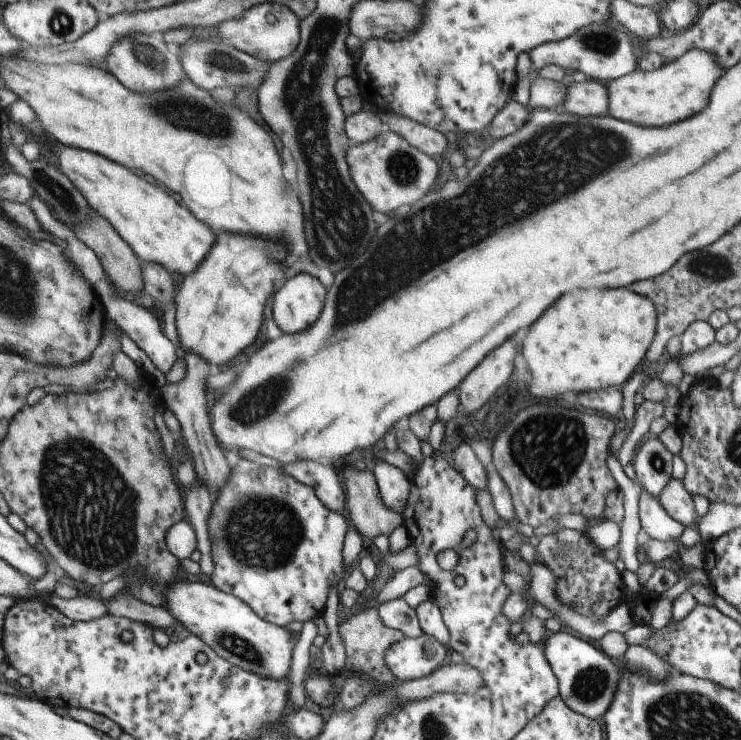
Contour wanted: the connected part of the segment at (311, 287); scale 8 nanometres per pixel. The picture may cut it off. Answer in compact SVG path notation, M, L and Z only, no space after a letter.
M296 273L274 296L274 322L286 334L310 328L324 306L326 290L310 273Z

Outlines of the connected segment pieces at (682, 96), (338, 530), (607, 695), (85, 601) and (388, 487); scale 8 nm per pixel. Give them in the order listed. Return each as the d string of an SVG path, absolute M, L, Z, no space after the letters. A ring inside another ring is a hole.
M689 50L676 60L666 61L658 70L644 72L637 69L607 82L609 115L646 128L668 126L676 120L680 122L706 106L706 98L720 76L722 68L710 52Z
M242 460L234 468L228 486L213 500L208 516L214 560L210 578L218 590L240 598L260 618L274 626L284 628L290 622L314 620L324 611L330 588L344 576L342 547L347 530L344 515L328 510L312 486L298 482L278 468Z
M550 632L544 640L544 656L558 680L558 696L564 704L574 710L594 720L606 714L610 708L614 694L618 690L620 682L620 667L617 661L610 658L606 653L586 640L580 640L568 632Z
M54 593L50 595L51 604L56 607L62 614L75 621L88 622L98 620L108 613L107 606L102 600L94 597L78 594L74 598L62 598Z
M382 460L375 465L373 475L384 506L396 514L402 514L406 510L406 502L410 494L410 479L402 470Z

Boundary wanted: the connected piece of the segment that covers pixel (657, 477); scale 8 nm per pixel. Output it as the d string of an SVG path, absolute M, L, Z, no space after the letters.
M659 438L642 439L631 461L636 473L636 482L654 498L662 494L672 478L672 453Z

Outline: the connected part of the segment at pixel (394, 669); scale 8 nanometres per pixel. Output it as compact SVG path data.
M423 633L419 637L404 636L386 650L384 662L398 680L424 678L438 669L446 660L447 647L434 636Z

